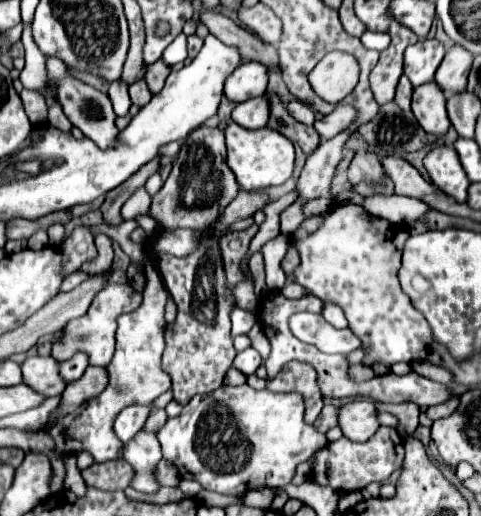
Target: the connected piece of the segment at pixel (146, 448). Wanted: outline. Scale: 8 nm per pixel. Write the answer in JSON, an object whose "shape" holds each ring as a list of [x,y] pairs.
{"shape":[[[144,428],[138,430],[138,436],[134,436],[124,446],[124,460],[130,462],[134,468],[134,480],[132,488],[138,492],[154,494],[160,490],[160,484],[156,480],[156,464],[162,460],[160,442],[156,434],[148,434]]]}

